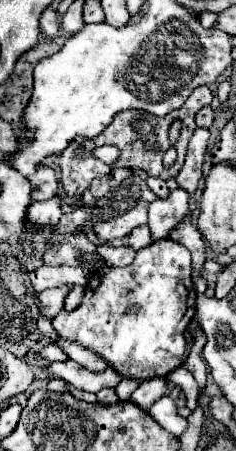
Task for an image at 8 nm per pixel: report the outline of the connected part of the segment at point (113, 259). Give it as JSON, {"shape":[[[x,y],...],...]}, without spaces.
{"shape":[[[103,246],[97,250],[105,260],[107,260],[107,266],[127,266],[133,262],[135,258],[135,250],[129,248],[129,246],[121,246],[121,248],[115,248],[115,246]]]}

